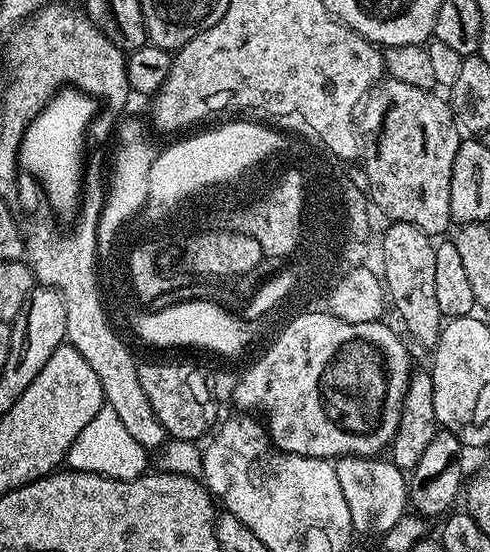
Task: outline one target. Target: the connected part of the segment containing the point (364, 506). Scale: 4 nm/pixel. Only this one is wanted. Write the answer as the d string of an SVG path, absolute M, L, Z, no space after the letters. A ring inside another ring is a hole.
M343 457L336 461L335 471L349 504L352 529L365 534L386 534L407 513L410 501L406 473L385 458Z

